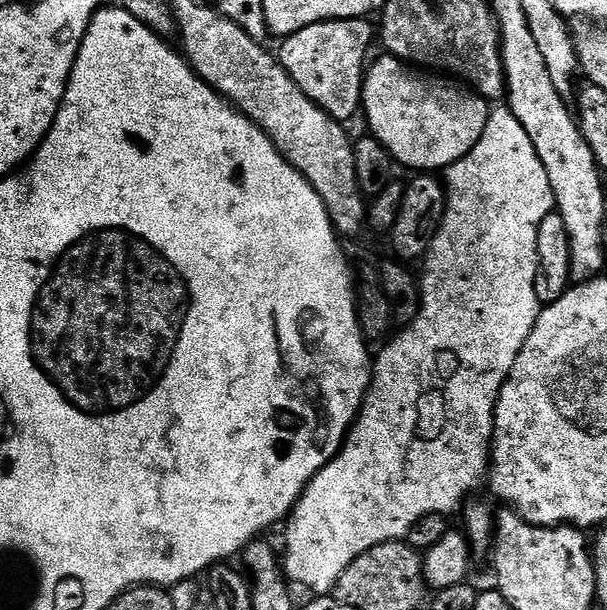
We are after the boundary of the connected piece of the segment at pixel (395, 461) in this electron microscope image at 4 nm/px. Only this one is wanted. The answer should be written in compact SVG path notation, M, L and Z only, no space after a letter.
M507 106L497 107L490 111L487 126L483 126L479 142L475 142L475 146L466 156L444 169L445 211L441 214L441 222L433 235L429 251L423 257L425 273L420 273L419 276L421 308L417 311L417 317L411 324L404 325L400 329L402 332L397 337L394 335L388 341L390 344L378 356L376 353L372 361L373 379L369 382L369 393L365 395L365 403L362 404L353 427L349 429L341 451L326 468L315 474L315 478L306 486L305 493L297 500L296 506L287 517L287 523L284 525L286 528L283 567L294 585L302 584L303 587L310 588L313 594L332 593L334 586L339 582L339 574L343 574L343 570L347 570L347 566L351 566L351 562L359 558L359 554L371 550L371 546L379 546L388 540L404 541L411 526L415 526L415 522L419 522L423 514L452 514L457 507L458 511L469 498L465 496L471 495L486 479L491 459L497 399L511 374L511 366L515 366L515 358L519 358L519 350L523 350L523 342L527 342L527 334L531 334L543 307L537 297L537 231L543 218L547 218L547 214L555 208L547 170L543 170L543 162L537 160L531 138L527 138L527 130L519 126L519 118L515 118L511 109Z

